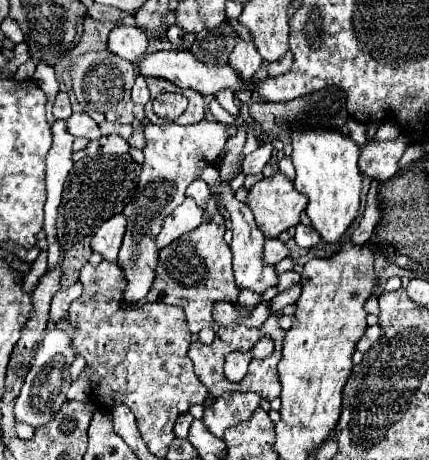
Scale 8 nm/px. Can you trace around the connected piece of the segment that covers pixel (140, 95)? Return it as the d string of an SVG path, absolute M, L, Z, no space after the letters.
M137 75L135 87L133 87L133 93L131 93L131 99L133 99L133 103L139 103L139 105L145 105L149 101L149 89L147 89L145 77Z

